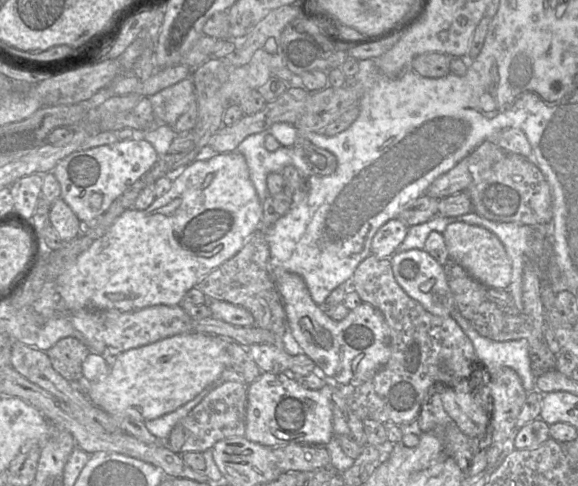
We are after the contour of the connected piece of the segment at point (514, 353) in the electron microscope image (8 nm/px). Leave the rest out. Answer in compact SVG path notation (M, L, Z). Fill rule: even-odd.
M454 310L451 317L471 340L477 360L481 361L486 369L509 367L518 374L526 392L534 389L535 377L531 371L529 345L526 339L496 342L481 336L458 311Z

